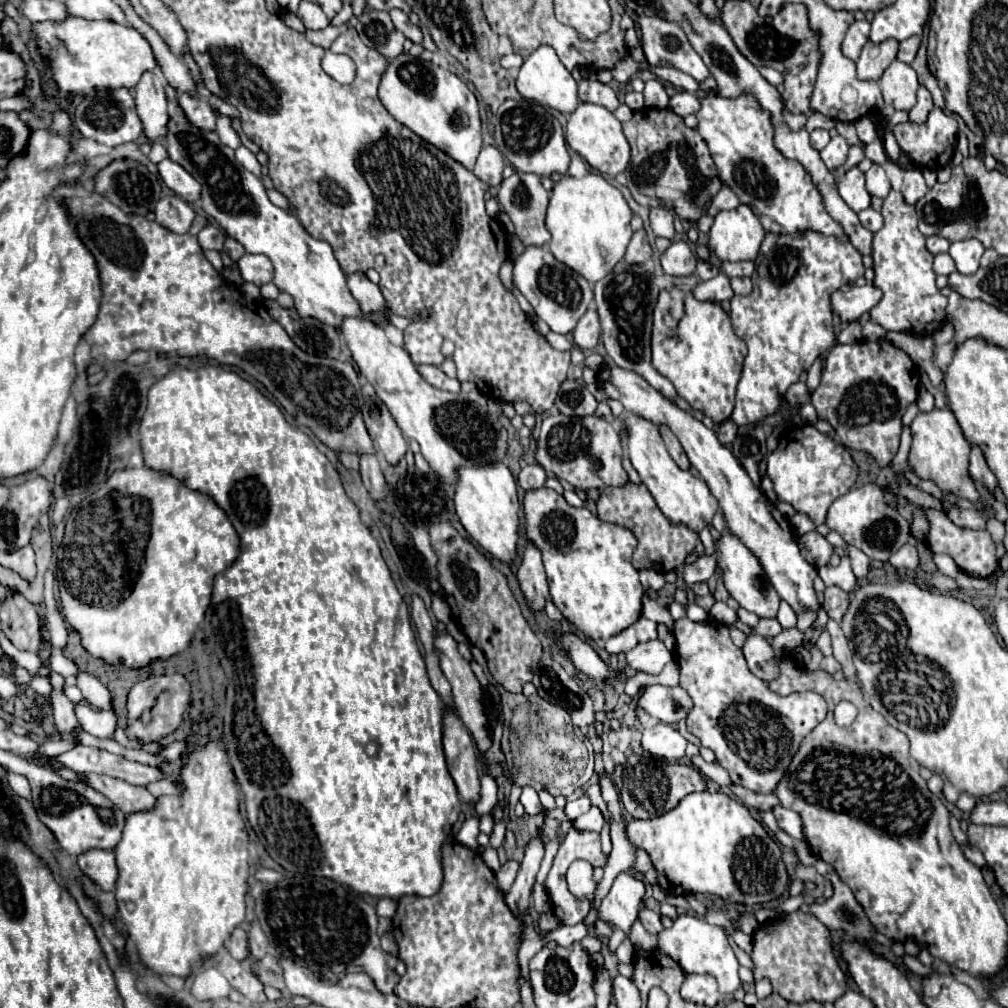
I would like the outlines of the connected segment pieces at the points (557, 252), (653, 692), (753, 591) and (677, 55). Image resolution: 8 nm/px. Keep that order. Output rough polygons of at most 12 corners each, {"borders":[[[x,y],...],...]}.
{"borders":[[[600,174],[552,188],[558,262],[594,284],[624,258],[632,210]],[[680,686],[644,688],[638,706],[656,720],[686,720],[694,702]],[[734,534],[716,542],[726,590],[742,608],[776,618],[780,598]],[[642,16],[650,64],[678,68],[698,82],[708,76],[678,24]]]}

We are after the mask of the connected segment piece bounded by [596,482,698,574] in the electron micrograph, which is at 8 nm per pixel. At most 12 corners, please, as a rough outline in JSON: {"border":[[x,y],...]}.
{"border":[[602,488],[600,520],[638,538],[632,564],[662,574],[682,566],[698,534],[672,526],[648,488]]}

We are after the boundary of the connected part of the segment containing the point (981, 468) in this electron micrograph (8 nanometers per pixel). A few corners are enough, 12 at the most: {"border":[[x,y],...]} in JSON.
{"border":[[972,446],[970,476],[994,496],[996,476],[982,450]]}

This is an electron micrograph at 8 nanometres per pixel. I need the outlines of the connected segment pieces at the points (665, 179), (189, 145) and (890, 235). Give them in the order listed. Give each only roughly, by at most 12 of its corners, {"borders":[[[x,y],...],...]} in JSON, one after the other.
{"borders":[[[670,108],[634,112],[626,178],[698,222],[722,188],[702,136]],[[170,104],[168,156],[244,250],[266,254],[302,318],[364,312],[330,244],[274,206],[216,132]],[[902,192],[872,244],[870,320],[930,336],[946,322],[934,256]]]}

